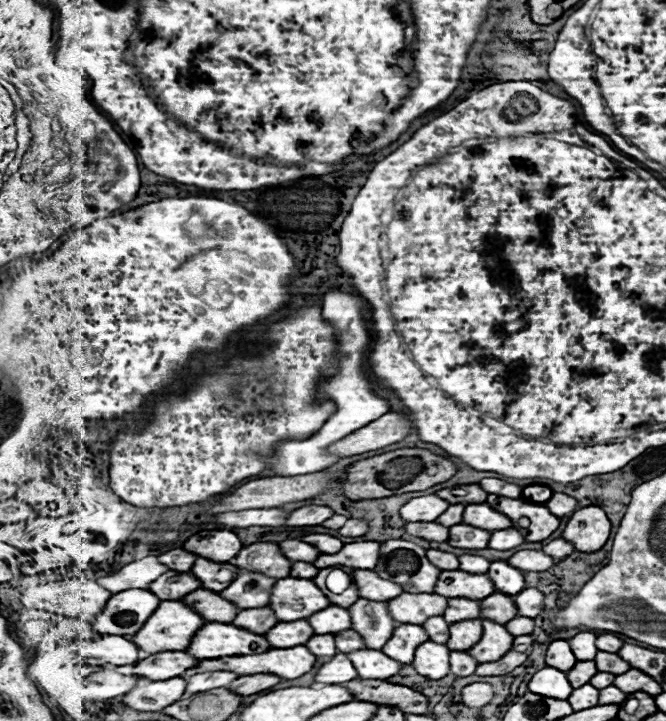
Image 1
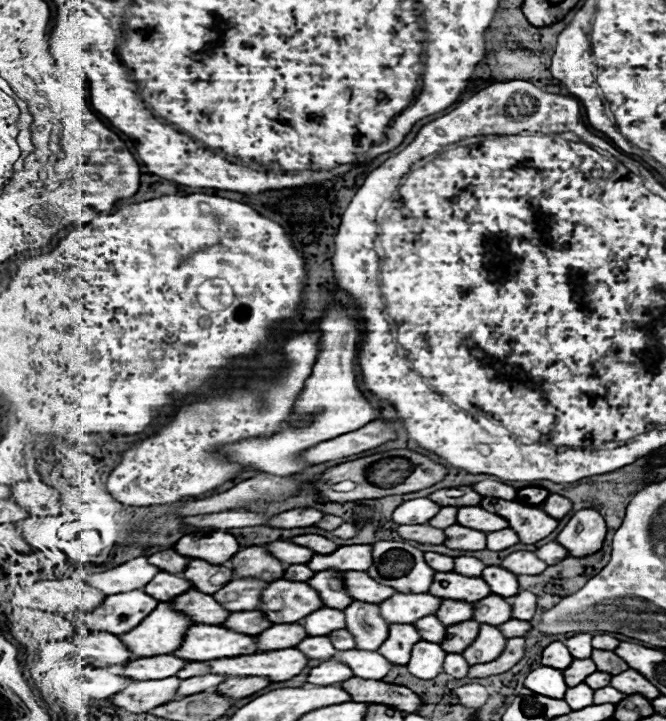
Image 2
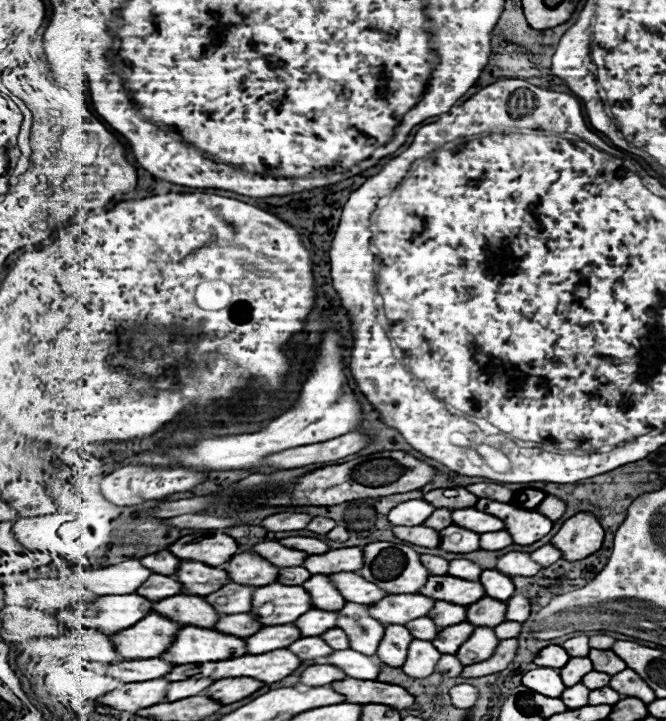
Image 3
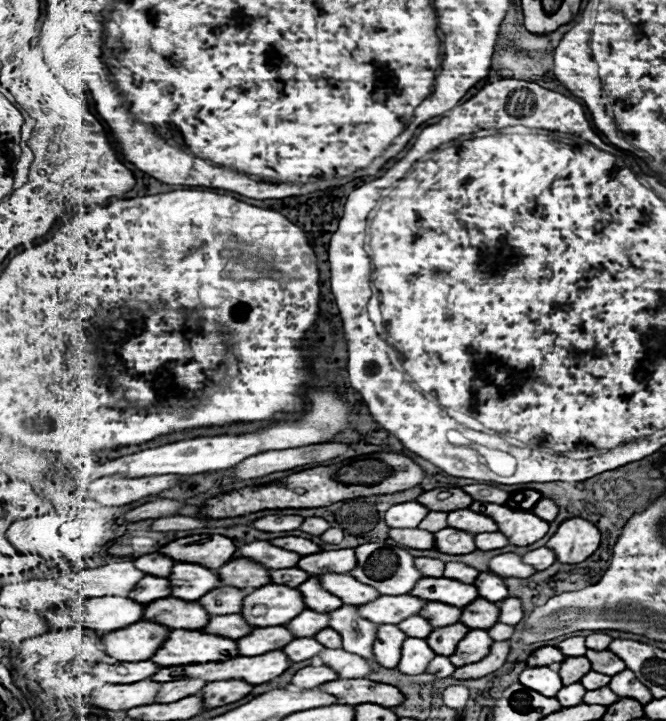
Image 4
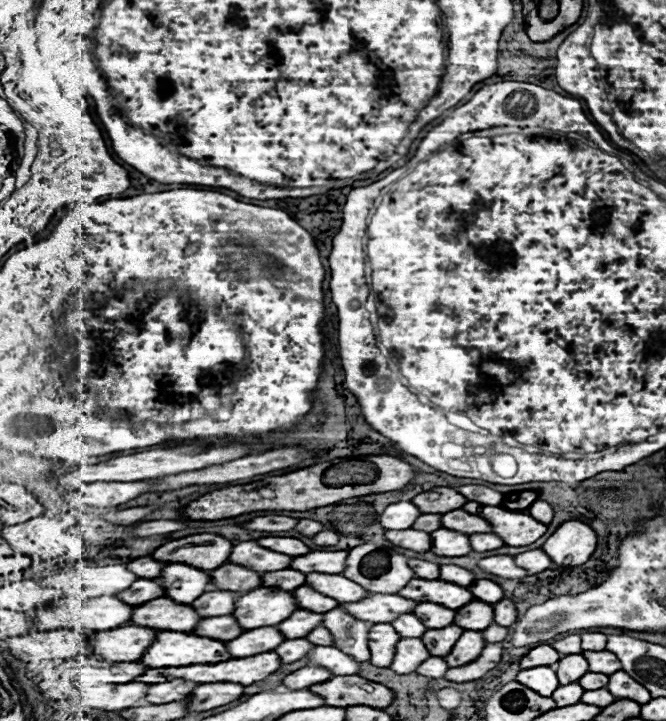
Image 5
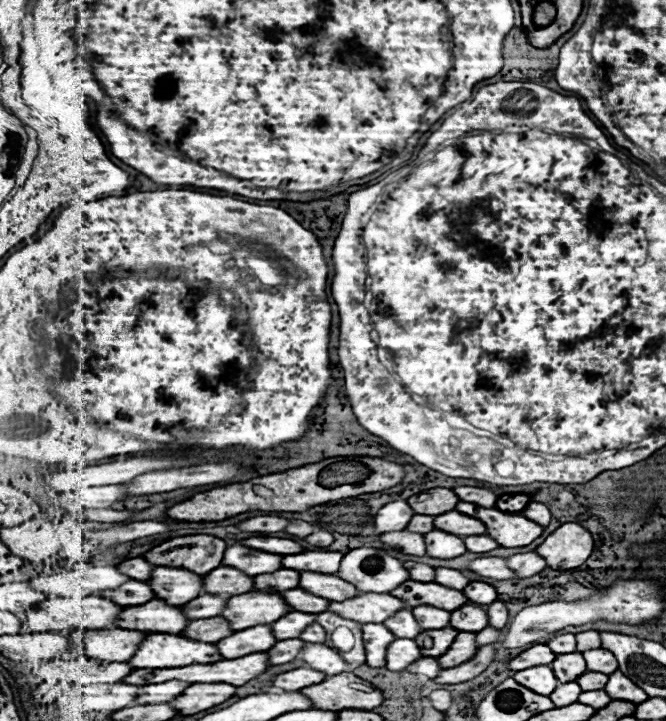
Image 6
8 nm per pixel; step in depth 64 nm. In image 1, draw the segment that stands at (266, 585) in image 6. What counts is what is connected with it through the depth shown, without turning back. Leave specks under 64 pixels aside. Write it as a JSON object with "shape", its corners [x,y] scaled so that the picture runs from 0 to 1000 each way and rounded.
{"shape":[[[441,779],[438,782],[438,793],[435,799],[456,799],[456,802],[471,802],[477,793],[477,788],[465,779]]]}

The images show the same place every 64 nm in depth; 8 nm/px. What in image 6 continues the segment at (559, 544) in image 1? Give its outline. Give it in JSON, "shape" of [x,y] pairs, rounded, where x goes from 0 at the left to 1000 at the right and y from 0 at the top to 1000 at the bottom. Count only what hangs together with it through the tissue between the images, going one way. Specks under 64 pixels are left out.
{"shape":[[[790,766],[790,768],[772,768],[772,771],[766,771],[763,774],[763,785],[775,793],[778,802],[796,802],[796,799],[814,793],[823,782],[805,766]]]}

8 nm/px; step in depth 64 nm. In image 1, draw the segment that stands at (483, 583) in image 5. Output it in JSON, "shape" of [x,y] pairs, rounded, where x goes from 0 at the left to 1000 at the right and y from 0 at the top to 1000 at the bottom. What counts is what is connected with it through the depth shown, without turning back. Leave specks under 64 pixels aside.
{"shape":[[[760,777],[739,779],[733,799],[739,802],[745,821],[757,821],[757,824],[772,827],[787,816],[787,796],[778,793],[778,788],[769,788]]]}

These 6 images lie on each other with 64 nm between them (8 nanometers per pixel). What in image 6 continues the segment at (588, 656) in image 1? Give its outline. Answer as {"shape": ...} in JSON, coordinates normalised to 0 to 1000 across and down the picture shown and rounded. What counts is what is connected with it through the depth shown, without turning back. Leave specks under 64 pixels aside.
{"shape":[[[844,879],[844,882],[835,882],[823,890],[826,902],[832,907],[847,907],[847,904],[865,904],[865,882],[862,879]]]}

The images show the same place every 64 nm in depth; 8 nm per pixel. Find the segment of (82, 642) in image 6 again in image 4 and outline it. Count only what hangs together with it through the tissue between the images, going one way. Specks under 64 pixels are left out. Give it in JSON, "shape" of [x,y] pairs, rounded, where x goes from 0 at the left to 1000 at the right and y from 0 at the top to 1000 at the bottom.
{"shape":[[[210,860],[192,871],[156,879],[153,890],[159,904],[177,918],[207,918],[222,915],[222,910],[228,910],[228,904],[246,893],[252,877],[252,868],[231,865],[228,860]]]}

